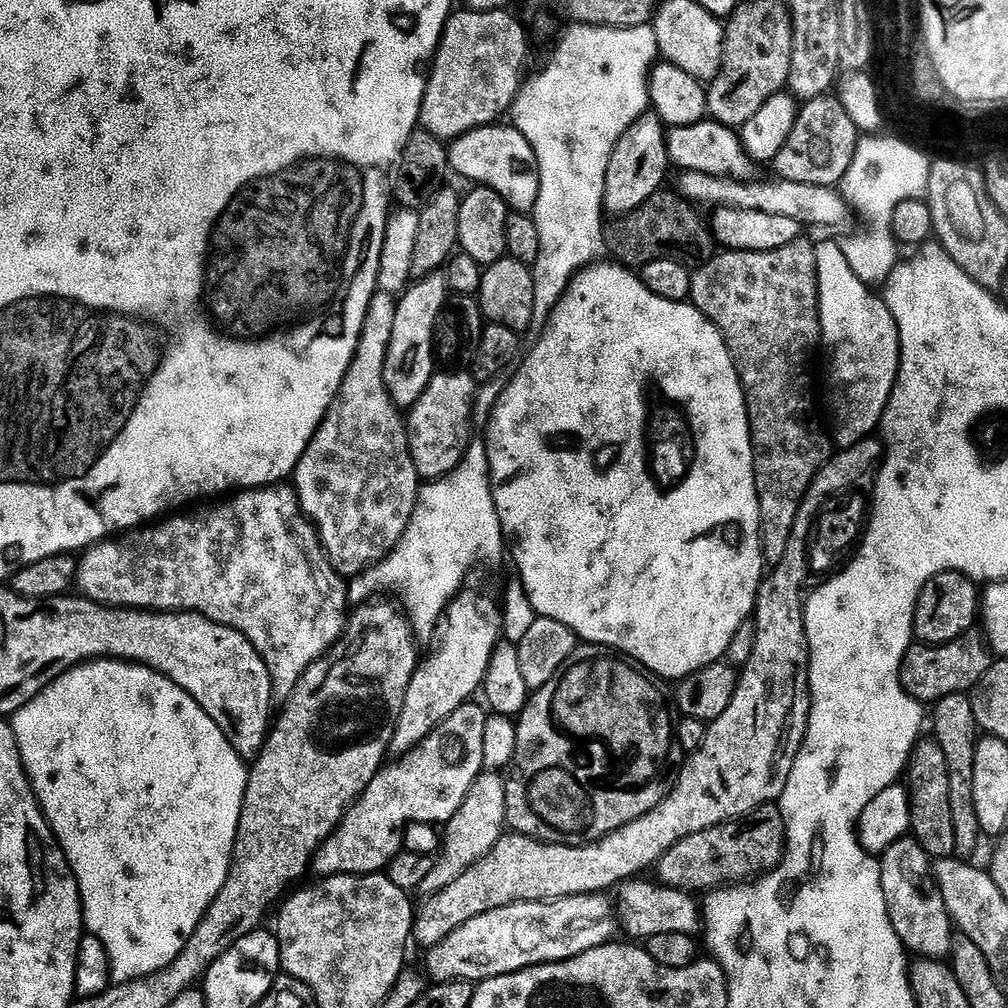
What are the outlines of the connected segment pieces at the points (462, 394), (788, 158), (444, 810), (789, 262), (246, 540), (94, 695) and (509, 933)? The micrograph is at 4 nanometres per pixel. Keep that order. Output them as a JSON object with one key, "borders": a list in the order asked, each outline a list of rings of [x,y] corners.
{"borders":[[[[437,371],[422,398],[410,409],[406,416],[408,429],[408,449],[421,481],[439,480],[460,465],[468,441],[473,439],[472,420],[474,405],[478,395],[478,385],[471,372]]],[[[832,94],[819,96],[816,100],[807,101],[797,111],[794,130],[790,130],[786,146],[782,146],[782,150],[776,155],[774,167],[785,180],[803,184],[839,185],[850,168],[861,137],[856,123],[839,98]]],[[[476,702],[463,704],[450,718],[446,718],[431,732],[421,744],[417,744],[409,752],[403,753],[396,761],[385,763],[379,774],[366,786],[359,800],[355,801],[344,814],[344,819],[336,827],[336,831],[316,850],[316,855],[310,865],[311,871],[317,877],[325,876],[366,876],[380,874],[387,869],[388,864],[396,857],[396,828],[403,824],[437,824],[443,826],[454,814],[458,814],[458,806],[470,794],[470,786],[480,773],[485,771],[482,758],[482,741],[486,735],[486,722],[489,713],[476,705]]],[[[801,238],[790,242],[790,246],[782,246],[782,250],[773,252],[734,252],[731,250],[721,251],[713,255],[711,260],[699,265],[692,272],[692,295],[691,303],[703,314],[712,325],[719,330],[726,346],[732,355],[732,361],[740,375],[740,384],[744,388],[744,401],[748,407],[748,425],[752,435],[752,453],[754,454],[754,470],[756,471],[756,489],[758,490],[758,502],[760,503],[760,538],[764,546],[764,563],[774,566],[782,562],[782,554],[786,554],[786,546],[790,542],[790,534],[794,530],[796,515],[808,488],[814,482],[814,478],[822,470],[822,466],[832,456],[834,440],[829,429],[820,425],[820,416],[816,413],[816,392],[812,389],[812,359],[821,347],[820,339],[820,291],[818,290],[818,262],[816,261],[816,244]]],[[[281,482],[270,484],[266,488],[240,490],[227,498],[204,502],[193,508],[196,508],[193,512],[157,519],[147,526],[113,535],[107,540],[101,540],[99,544],[93,544],[91,548],[83,549],[76,565],[75,587],[85,600],[93,600],[95,604],[106,604],[110,608],[146,608],[150,612],[196,612],[199,616],[210,618],[216,624],[238,630],[252,643],[254,650],[258,650],[262,662],[266,662],[266,670],[270,670],[273,697],[280,702],[288,700],[294,686],[298,686],[310,665],[316,660],[321,660],[340,641],[340,635],[343,634],[344,625],[348,623],[350,615],[348,584],[345,577],[339,576],[329,562],[312,521],[300,509],[300,499],[297,498],[295,487],[291,483]]],[[[94,660],[70,669],[17,710],[10,723],[24,763],[24,773],[32,783],[32,792],[78,882],[84,927],[91,936],[98,938],[98,942],[102,942],[102,946],[106,946],[106,954],[110,954],[112,984],[125,984],[169,968],[178,954],[182,954],[186,942],[190,942],[194,930],[198,930],[206,910],[214,898],[218,898],[218,890],[222,890],[228,877],[248,785],[249,765],[236,753],[234,746],[230,746],[226,734],[218,730],[214,718],[210,718],[210,714],[206,714],[206,710],[202,710],[202,706],[198,706],[182,686],[170,682],[170,678],[158,674],[153,668],[122,660]]],[[[604,894],[591,896],[564,896],[560,900],[539,900],[525,904],[502,906],[478,918],[470,918],[454,934],[442,938],[434,947],[427,949],[424,964],[428,967],[426,976],[429,981],[470,980],[479,982],[495,976],[505,976],[523,968],[532,968],[535,964],[553,964],[559,960],[569,960],[591,948],[609,943],[618,932],[618,921],[609,897]]]]}

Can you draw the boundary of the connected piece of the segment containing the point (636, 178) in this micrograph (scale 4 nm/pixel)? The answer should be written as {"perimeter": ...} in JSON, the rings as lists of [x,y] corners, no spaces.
{"perimeter":[[[649,110],[628,127],[626,134],[622,134],[622,138],[614,146],[614,154],[610,154],[610,166],[606,170],[606,190],[604,191],[605,213],[624,216],[630,210],[642,206],[642,202],[646,202],[646,198],[650,198],[665,187],[664,179],[668,176],[668,168],[670,169],[670,161],[666,125],[655,111]]]}

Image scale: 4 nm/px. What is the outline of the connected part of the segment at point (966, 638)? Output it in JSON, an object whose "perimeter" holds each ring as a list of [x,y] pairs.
{"perimeter":[[[973,630],[963,632],[948,644],[917,643],[909,648],[900,664],[900,681],[909,696],[932,706],[950,694],[971,693],[992,663],[994,660],[985,637],[979,631]]]}

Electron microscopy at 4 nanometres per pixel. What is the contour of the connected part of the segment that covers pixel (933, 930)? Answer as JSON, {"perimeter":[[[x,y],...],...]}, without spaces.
{"perimeter":[[[915,838],[894,842],[879,857],[882,890],[886,894],[888,917],[909,953],[922,958],[944,960],[952,955],[954,925],[946,910],[946,902],[936,883],[933,861]]]}

